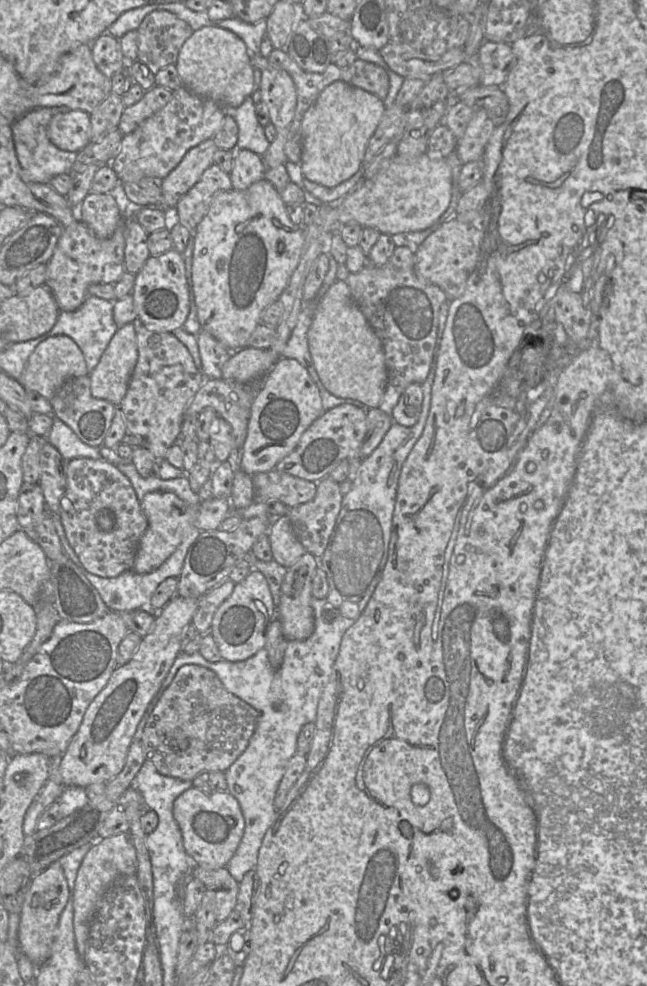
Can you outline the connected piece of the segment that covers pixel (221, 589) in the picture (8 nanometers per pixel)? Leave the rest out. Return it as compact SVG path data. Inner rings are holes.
M226 580L198 598L198 607L193 615L191 625L201 635L209 634L212 619L217 608L231 596L235 585L233 581Z

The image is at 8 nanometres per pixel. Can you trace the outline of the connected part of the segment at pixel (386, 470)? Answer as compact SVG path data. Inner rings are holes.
M435 362L422 386L424 397L422 410L417 423L411 427L405 427L393 422L378 447L370 455L363 458L353 479L351 489L343 496L341 510L333 534L323 555L317 557L317 567L318 569L323 569L326 574L329 592L325 598L317 599L313 597L311 601L315 617L313 634L306 640L287 641L282 665L277 670L272 668L266 649L261 649L249 659L239 662L225 660L209 662L198 652L193 655L181 652L176 657L169 673L162 683L161 692L171 684L177 671L182 666L188 664L198 665L214 672L228 692L245 701L259 712L259 720L247 748L224 771L228 785L227 792L238 801L245 820L244 833L240 844L233 857L225 866L238 883L242 881L247 872L256 867L263 837L275 821L275 793L290 759L297 753L297 738L301 728L307 723L314 723L316 720L318 703L338 656L343 635L361 616L376 586L381 580L388 556L399 476L405 460L423 433L430 410L434 374Z

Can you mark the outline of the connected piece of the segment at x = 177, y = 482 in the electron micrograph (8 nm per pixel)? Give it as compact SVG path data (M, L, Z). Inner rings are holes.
M101 446L100 453L103 460L116 465L120 472L130 480L139 501L143 499L145 494L153 491L174 493L183 501L194 506L201 501L199 495L192 491L185 471L165 460L155 465L154 475L143 477L129 459L122 459L112 449Z

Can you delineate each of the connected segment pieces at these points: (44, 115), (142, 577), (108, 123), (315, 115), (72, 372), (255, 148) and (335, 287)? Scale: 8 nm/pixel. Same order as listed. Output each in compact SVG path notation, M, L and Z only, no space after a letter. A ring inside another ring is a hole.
M64 106L37 108L12 124L14 147L22 168L22 178L24 181L49 184L53 177L71 172L77 153L60 150L52 144L47 135L51 119L55 115L67 111L72 110Z
M192 529L192 531L187 534L181 541L175 552L168 559L166 559L158 568L149 573L137 574L133 571L128 571L124 572L116 578L104 578L95 574L88 573L86 571L84 572L84 574L86 578L90 581L90 583L99 592L103 601L107 604L111 611L133 612L136 610L149 610L149 604L151 602L153 593L160 585L160 583L162 583L165 579L169 577L178 578L181 575L187 551L190 545L198 537L200 532L201 531L199 529Z
M111 92L90 114L90 142L97 142L110 131L118 129L124 108L121 96Z
M342 81L328 85L302 119L302 155L299 165L304 179L333 188L363 169L368 141L385 110L381 99L361 88Z
M57 335L37 345L18 381L27 390L51 400L67 380L88 374L84 355L76 342L67 335Z
M247 97L239 107L223 106L224 112L232 117L238 126L236 150L247 149L262 156L270 146L265 137L264 127L255 113L256 103Z
M336 280L318 302L307 342L315 370L328 392L379 407L388 380L382 343L355 304L345 281Z

